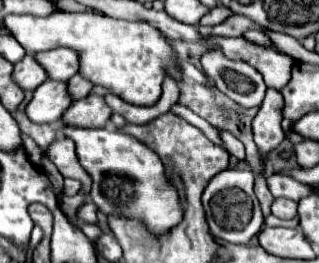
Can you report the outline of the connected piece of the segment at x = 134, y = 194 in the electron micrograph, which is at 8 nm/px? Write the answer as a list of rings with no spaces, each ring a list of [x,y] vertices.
[[[62,124],[60,130],[76,144],[78,162],[92,178],[90,198],[98,210],[104,214],[142,218],[142,222],[146,222],[146,228],[156,236],[164,234],[170,230],[170,226],[176,226],[182,220],[178,192],[168,182],[164,164],[160,162],[158,154],[142,146],[142,142],[108,128],[76,128]]]

